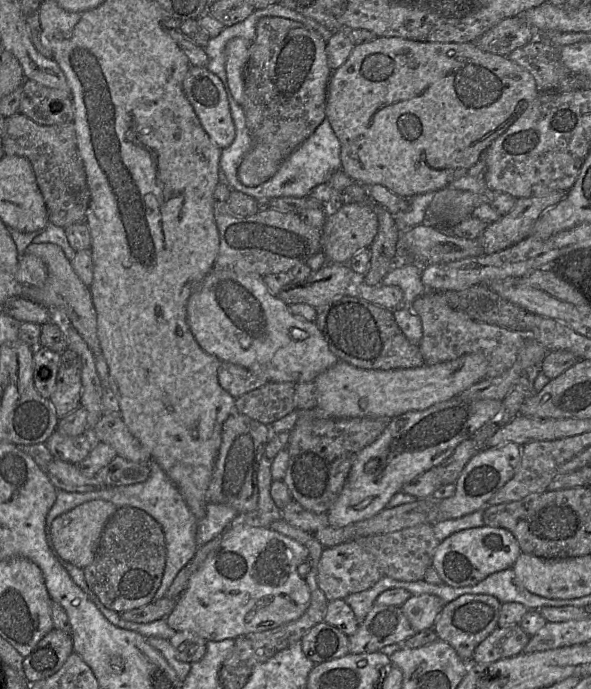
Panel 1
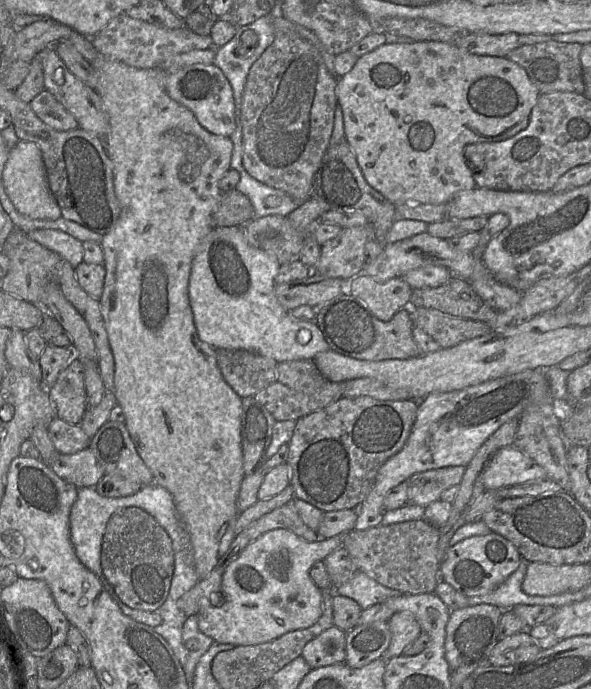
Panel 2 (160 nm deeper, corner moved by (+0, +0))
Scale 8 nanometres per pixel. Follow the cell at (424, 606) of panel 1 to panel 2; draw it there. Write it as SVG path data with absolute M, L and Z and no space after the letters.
M397 612L390 621L391 643L384 655L386 661L403 655L404 650L411 645L422 633L422 628L409 612Z

